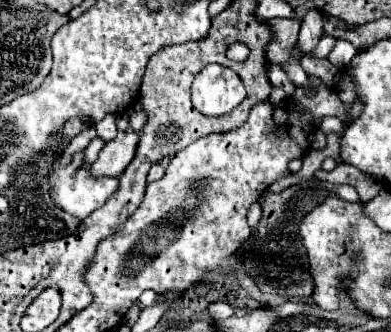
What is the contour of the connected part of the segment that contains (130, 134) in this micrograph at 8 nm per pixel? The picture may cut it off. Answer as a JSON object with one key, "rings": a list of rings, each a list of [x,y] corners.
{"rings":[[[127,112],[117,114],[117,128],[119,134],[111,142],[107,142],[99,158],[91,164],[91,174],[93,178],[103,178],[103,176],[121,176],[127,164],[135,156],[135,148],[139,142],[139,132],[133,132],[129,122],[127,122]]]}

